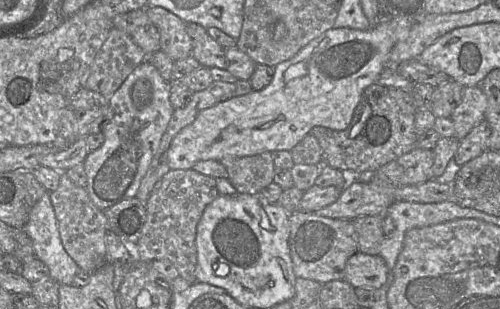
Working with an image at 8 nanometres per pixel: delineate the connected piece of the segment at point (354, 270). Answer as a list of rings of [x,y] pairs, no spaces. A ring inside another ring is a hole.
[[[357,252],[346,263],[343,280],[355,289],[360,287],[381,288],[387,281],[389,269],[380,255]]]

